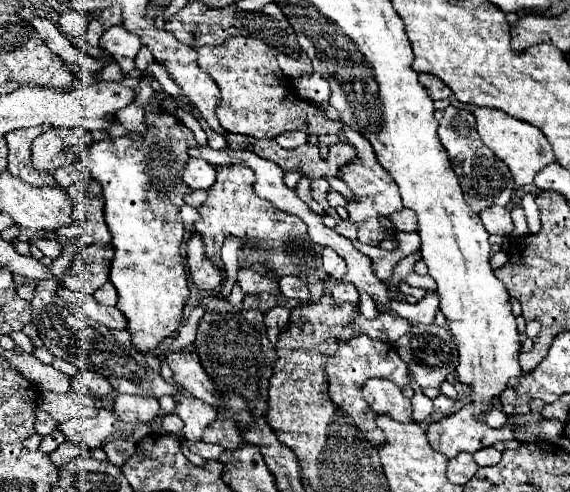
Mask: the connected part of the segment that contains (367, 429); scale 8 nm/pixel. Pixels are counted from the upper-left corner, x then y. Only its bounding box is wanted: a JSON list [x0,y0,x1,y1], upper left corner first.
[326,334,408,448]

